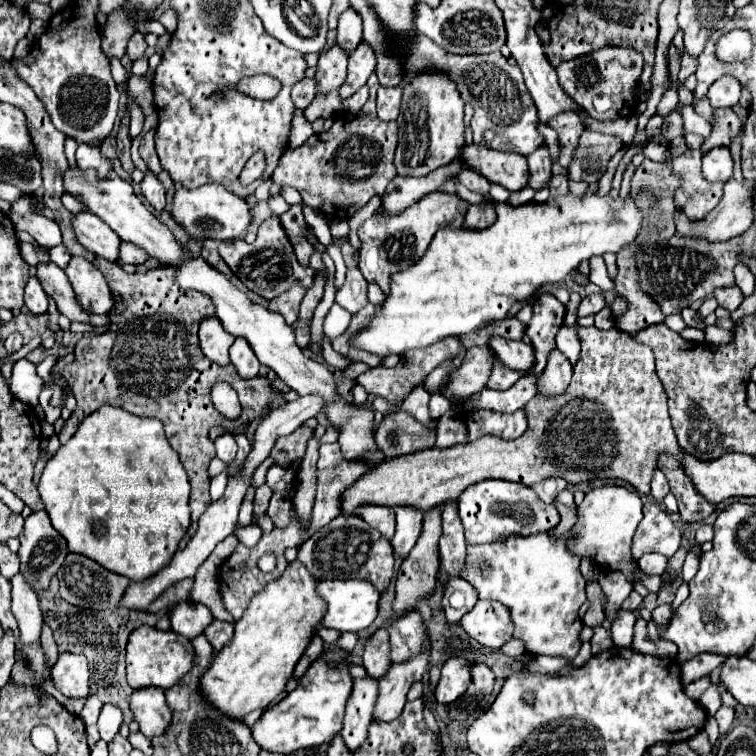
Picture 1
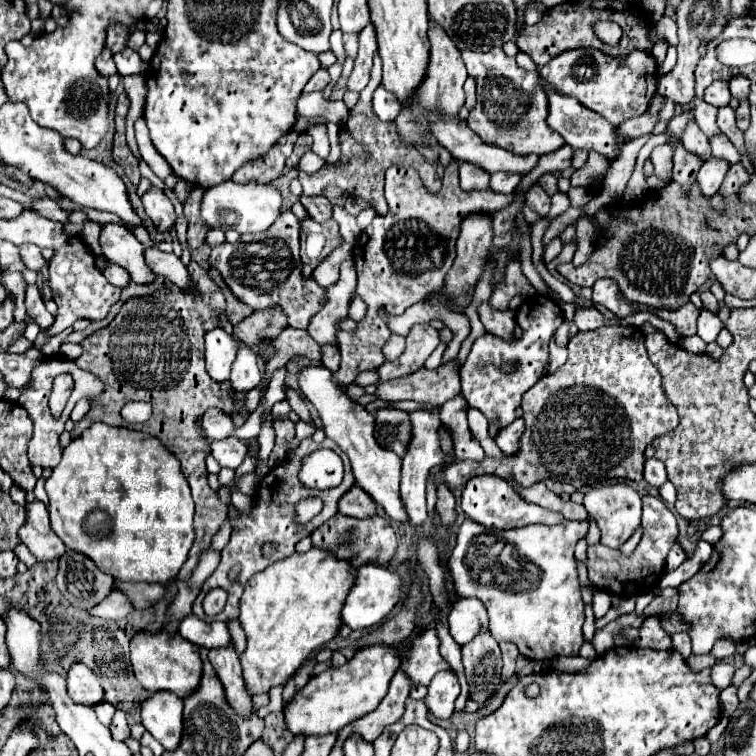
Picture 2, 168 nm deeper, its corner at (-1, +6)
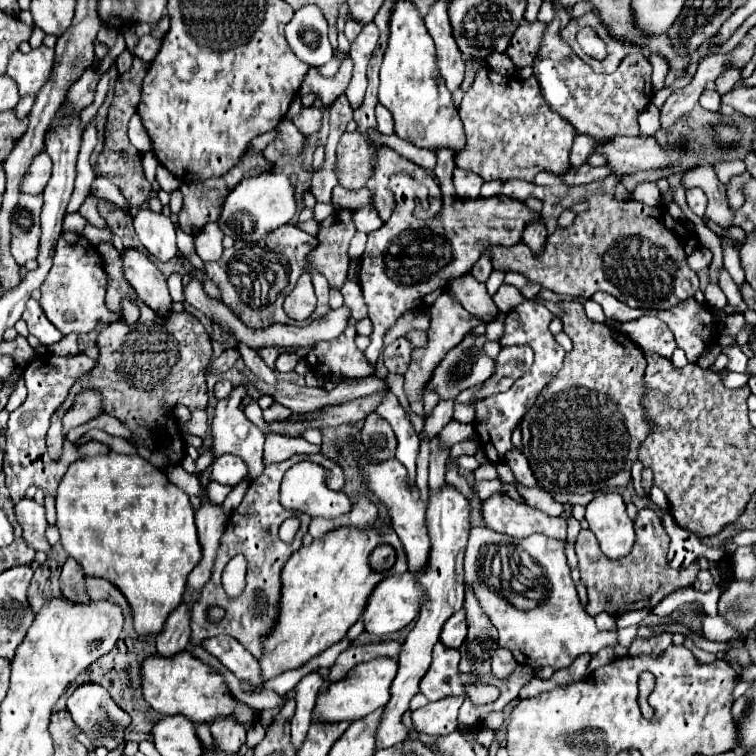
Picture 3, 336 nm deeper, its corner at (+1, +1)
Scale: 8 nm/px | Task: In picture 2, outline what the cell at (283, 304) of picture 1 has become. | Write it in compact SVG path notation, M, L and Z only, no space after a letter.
M271 306L255 310L233 330L235 340L245 340L257 350L257 338L275 338L281 330L287 328L287 314L281 306Z

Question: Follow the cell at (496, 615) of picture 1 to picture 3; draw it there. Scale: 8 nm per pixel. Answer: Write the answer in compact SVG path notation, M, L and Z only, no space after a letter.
M463 609L457 611L455 615L451 615L451 619L447 619L447 623L443 625L441 629L441 635L439 635L439 641L445 645L445 647L453 647L453 649L459 649L463 639L467 635L467 621L465 621L465 615L463 615Z

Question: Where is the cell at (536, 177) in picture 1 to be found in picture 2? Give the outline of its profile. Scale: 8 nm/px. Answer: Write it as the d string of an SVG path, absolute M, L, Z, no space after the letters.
M539 182L529 188L529 192L527 192L527 206L531 206L541 216L547 216L549 206L551 206L551 196L541 188Z

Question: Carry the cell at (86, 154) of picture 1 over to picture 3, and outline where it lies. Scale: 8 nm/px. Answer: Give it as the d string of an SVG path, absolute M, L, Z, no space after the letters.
M43 151L43 153L39 153L31 163L33 163L33 165L31 165L31 169L27 171L27 175L23 177L25 181L23 181L21 185L23 185L23 193L31 193L31 195L35 193L35 195L37 195L37 193L43 193L49 177L51 177L53 161L51 161L51 157Z

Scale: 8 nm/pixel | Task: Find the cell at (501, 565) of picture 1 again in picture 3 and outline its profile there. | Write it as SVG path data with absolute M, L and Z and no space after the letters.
M473 527L465 553L465 583L471 585L475 595L479 595L479 603L483 603L483 611L491 617L493 625L499 631L499 647L505 647L513 653L519 665L529 665L533 669L551 665L553 669L569 667L579 655L595 655L603 647L613 647L617 643L615 631L599 631L595 627L595 619L587 615L583 609L575 583L571 579L571 571L563 553L565 541L547 539L545 535L531 535L527 539L513 539L509 535L497 533L487 527Z

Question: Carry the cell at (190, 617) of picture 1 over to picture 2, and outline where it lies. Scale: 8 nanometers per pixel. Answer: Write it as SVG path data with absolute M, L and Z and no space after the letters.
M195 614L185 616L179 622L179 634L183 638L187 638L189 642L197 644L197 646L205 646L205 648L217 648L217 646L225 646L225 642L231 642L229 630L225 622L205 622Z

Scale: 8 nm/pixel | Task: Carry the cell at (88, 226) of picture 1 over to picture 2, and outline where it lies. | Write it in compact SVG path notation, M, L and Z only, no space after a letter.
M103 224L99 234L99 244L103 256L109 262L125 268L135 282L139 284L153 282L155 274L145 266L143 246L129 228L121 224Z

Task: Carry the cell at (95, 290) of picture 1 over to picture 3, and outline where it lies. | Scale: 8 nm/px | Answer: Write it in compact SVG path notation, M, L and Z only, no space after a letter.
M63 233L53 257L53 267L41 285L41 299L39 305L45 317L63 333L89 333L99 323L115 321L115 315L109 313L105 307L105 285L107 273L103 265L103 257L99 251L77 233Z

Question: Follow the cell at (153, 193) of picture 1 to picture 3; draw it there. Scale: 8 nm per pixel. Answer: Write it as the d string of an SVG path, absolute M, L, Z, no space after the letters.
M141 209L133 219L135 233L141 245L159 261L171 261L177 253L175 245L175 227L169 217L163 213L153 213L149 209Z

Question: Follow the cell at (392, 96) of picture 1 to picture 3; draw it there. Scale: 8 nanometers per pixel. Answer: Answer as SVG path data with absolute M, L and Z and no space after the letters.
M381 105L375 107L375 115L377 115L377 131L381 135L391 135L393 133L393 123L391 123L391 113L387 109L383 109Z

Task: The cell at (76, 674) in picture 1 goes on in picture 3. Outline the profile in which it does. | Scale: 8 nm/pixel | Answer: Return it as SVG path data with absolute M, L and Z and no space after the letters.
M87 683L87 685L81 685L79 689L75 689L75 693L67 701L67 709L69 709L75 725L79 727L79 731L83 731L95 747L107 747L109 751L113 751L125 741L123 733L131 725L131 717L115 705L111 695L101 685Z

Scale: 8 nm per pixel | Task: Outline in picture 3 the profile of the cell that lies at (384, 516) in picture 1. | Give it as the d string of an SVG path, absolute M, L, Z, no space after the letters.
M303 461L297 463L295 467L291 467L283 481L281 481L281 505L287 511L299 511L299 513L307 513L311 517L325 517L325 519L335 519L343 513L347 513L351 509L351 499L345 493L335 493L331 489L327 489L326 481L327 471L323 471L319 465L311 463L311 461Z

